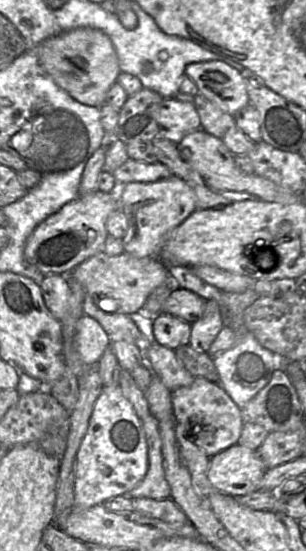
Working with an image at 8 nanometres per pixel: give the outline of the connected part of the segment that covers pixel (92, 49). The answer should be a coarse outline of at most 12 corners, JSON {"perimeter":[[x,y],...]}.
{"perimeter":[[80,27],[36,48],[52,80],[100,108],[121,72],[104,32]]}

